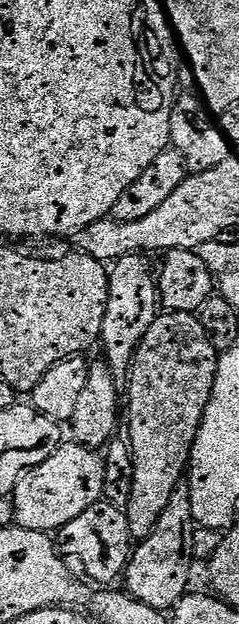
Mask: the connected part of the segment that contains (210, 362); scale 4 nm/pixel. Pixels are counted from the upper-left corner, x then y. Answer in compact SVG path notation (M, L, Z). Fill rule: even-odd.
M173 312L159 313L152 324L152 328L148 328L148 332L144 332L144 340L140 340L140 344L134 350L134 359L130 362L130 369L128 371L130 383L124 386L124 430L126 426L127 436L125 435L125 437L128 439L128 445L132 452L132 468L134 469L132 472L132 496L124 508L128 516L128 528L130 529L131 539L141 540L150 535L152 528L156 528L156 520L160 520L160 512L164 512L164 508L168 508L168 499L171 498L172 492L176 492L176 488L183 485L184 479L187 477L190 453L194 447L194 441L198 435L198 429L202 423L204 412L208 408L208 400L212 396L219 357L219 351L215 350L212 344L209 343L208 336L205 334L198 316L194 314L175 314Z

